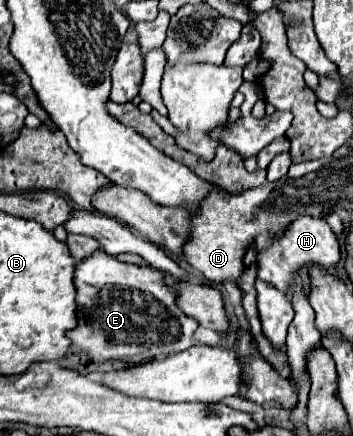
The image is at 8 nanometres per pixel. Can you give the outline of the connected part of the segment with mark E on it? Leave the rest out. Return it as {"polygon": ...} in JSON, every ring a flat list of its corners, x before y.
{"polygon":[[97,249,75,265,73,283,77,291,77,327,69,329,67,337,73,347,85,351,91,361,103,363,117,359,137,365,155,359,159,345,175,341,183,331,193,333,197,329,197,321,177,307,175,291,165,285,163,273,153,267,121,263]]}

